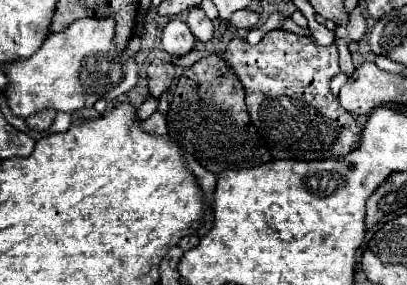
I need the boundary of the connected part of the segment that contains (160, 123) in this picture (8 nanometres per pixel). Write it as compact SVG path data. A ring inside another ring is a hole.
M156 111L154 115L150 116L150 119L144 121L144 129L146 129L146 131L152 131L152 133L156 135L165 136L168 132L165 114Z

